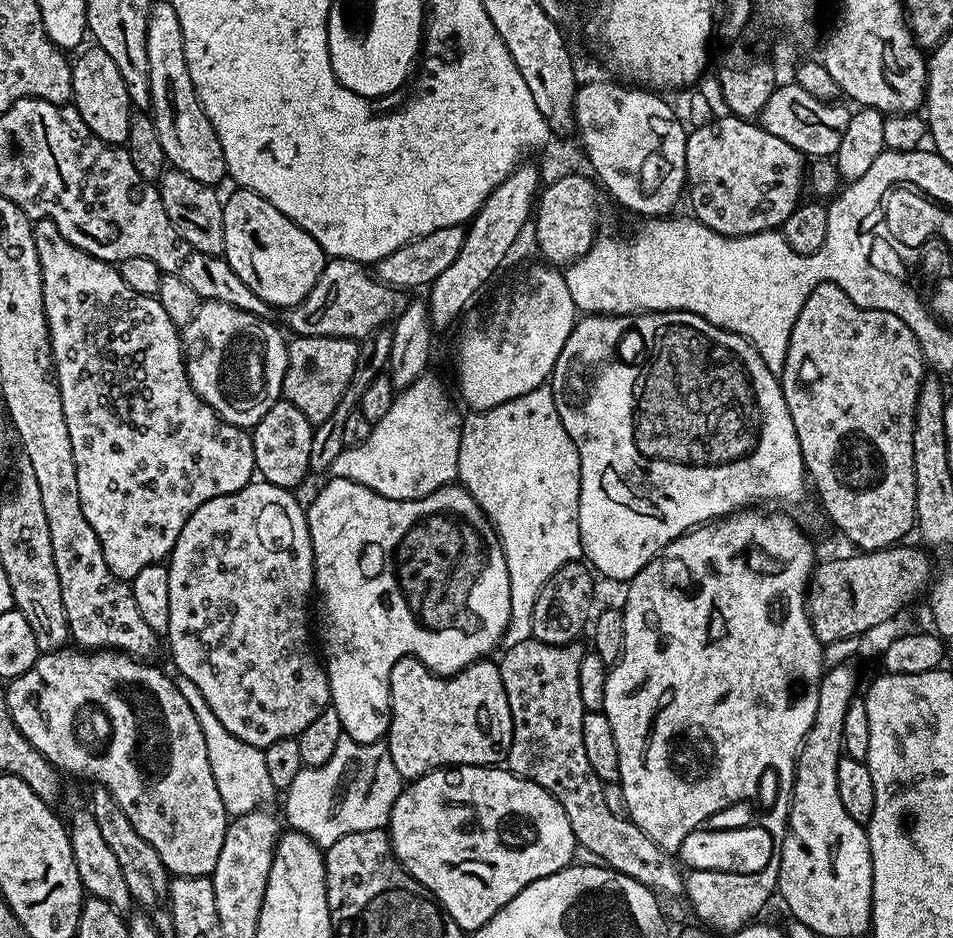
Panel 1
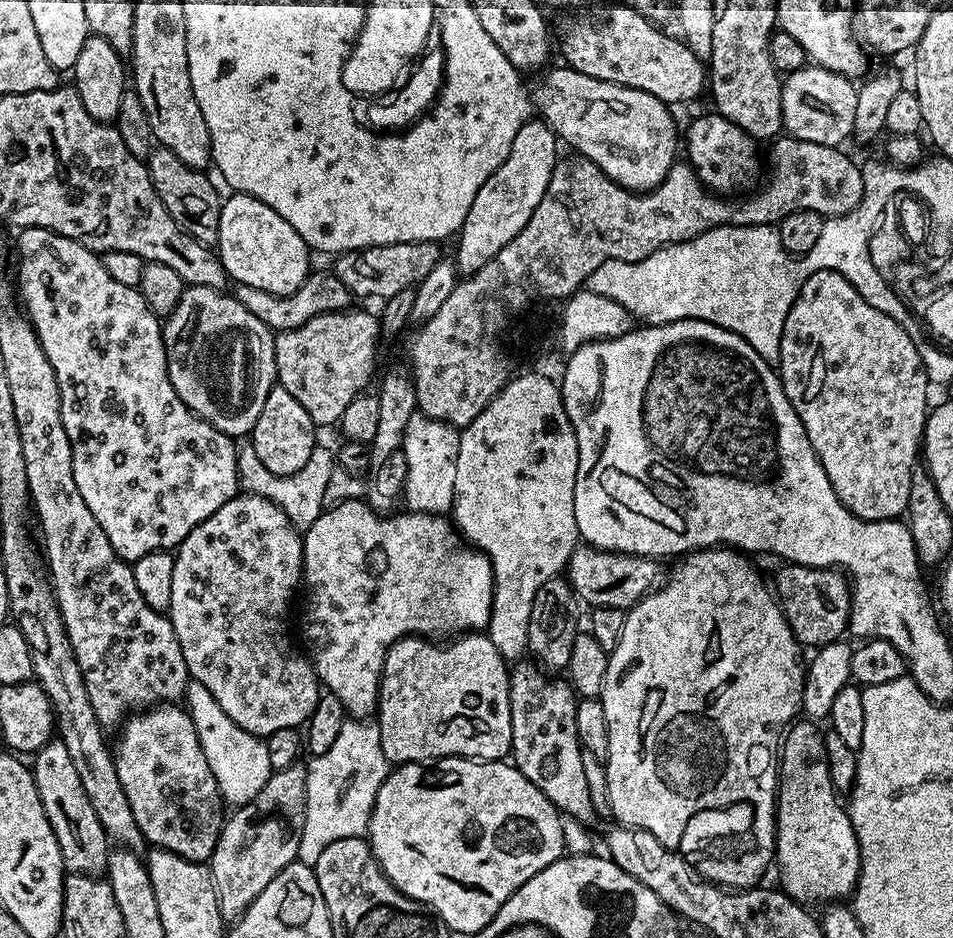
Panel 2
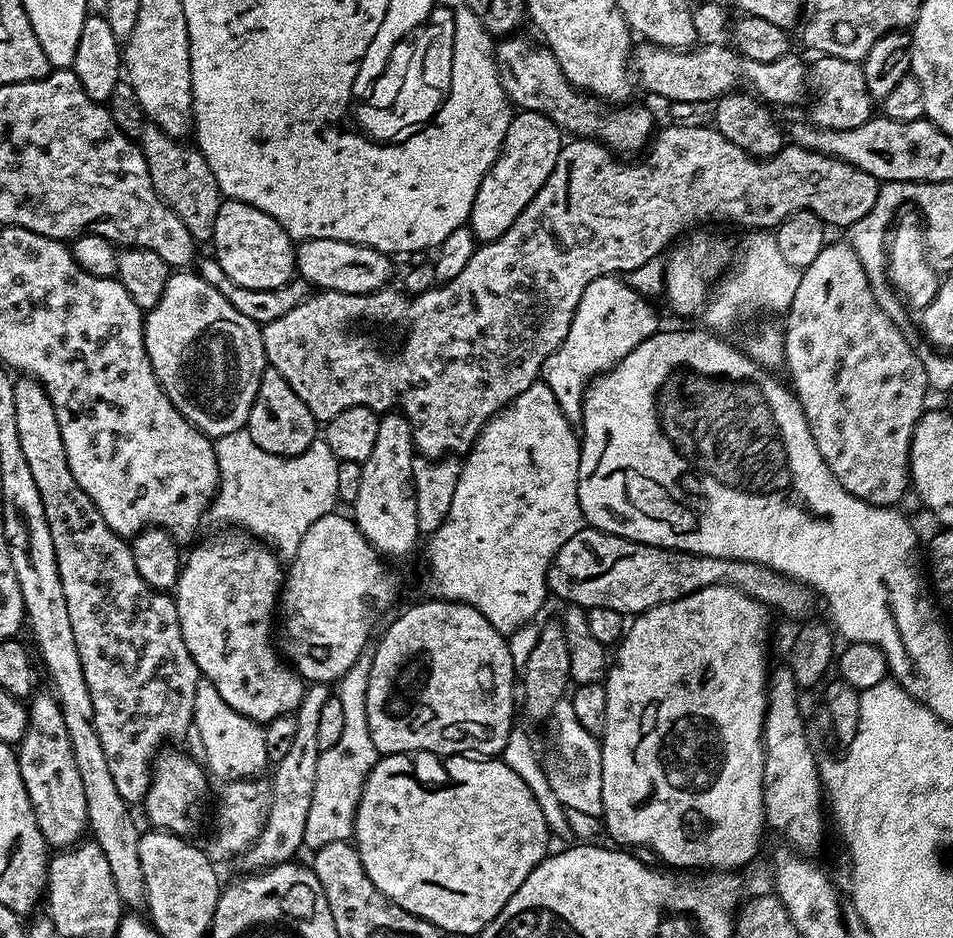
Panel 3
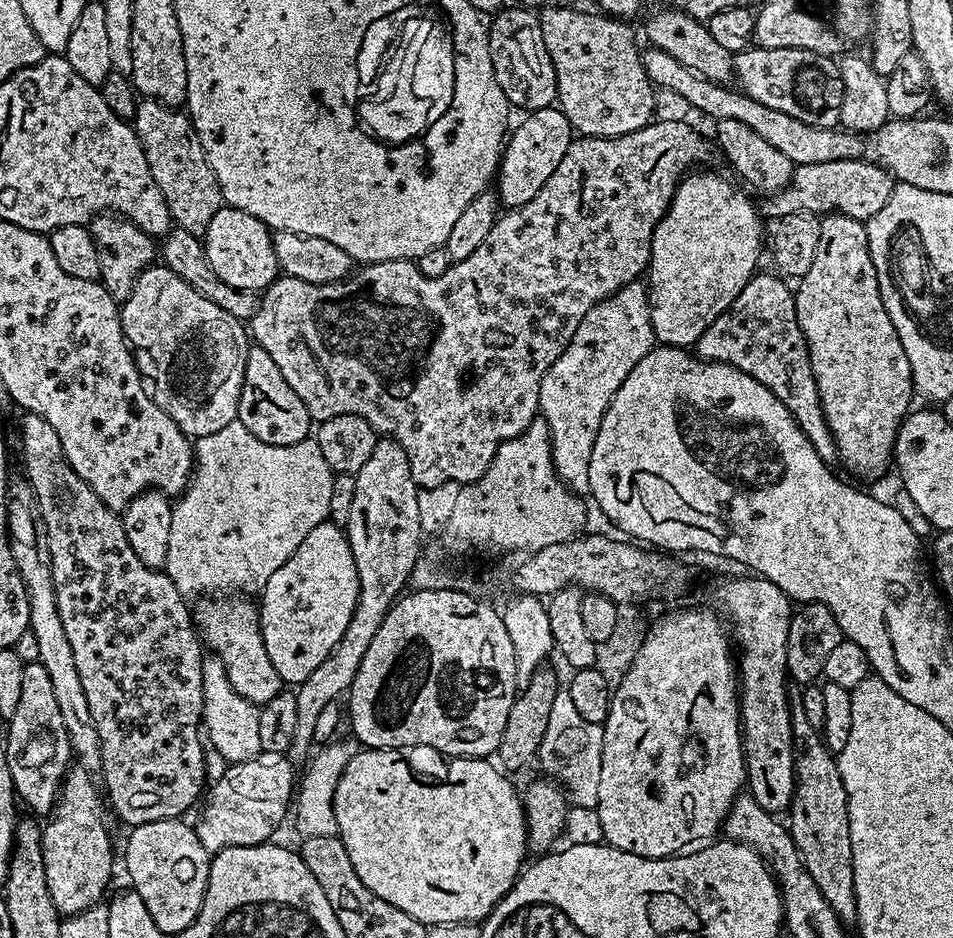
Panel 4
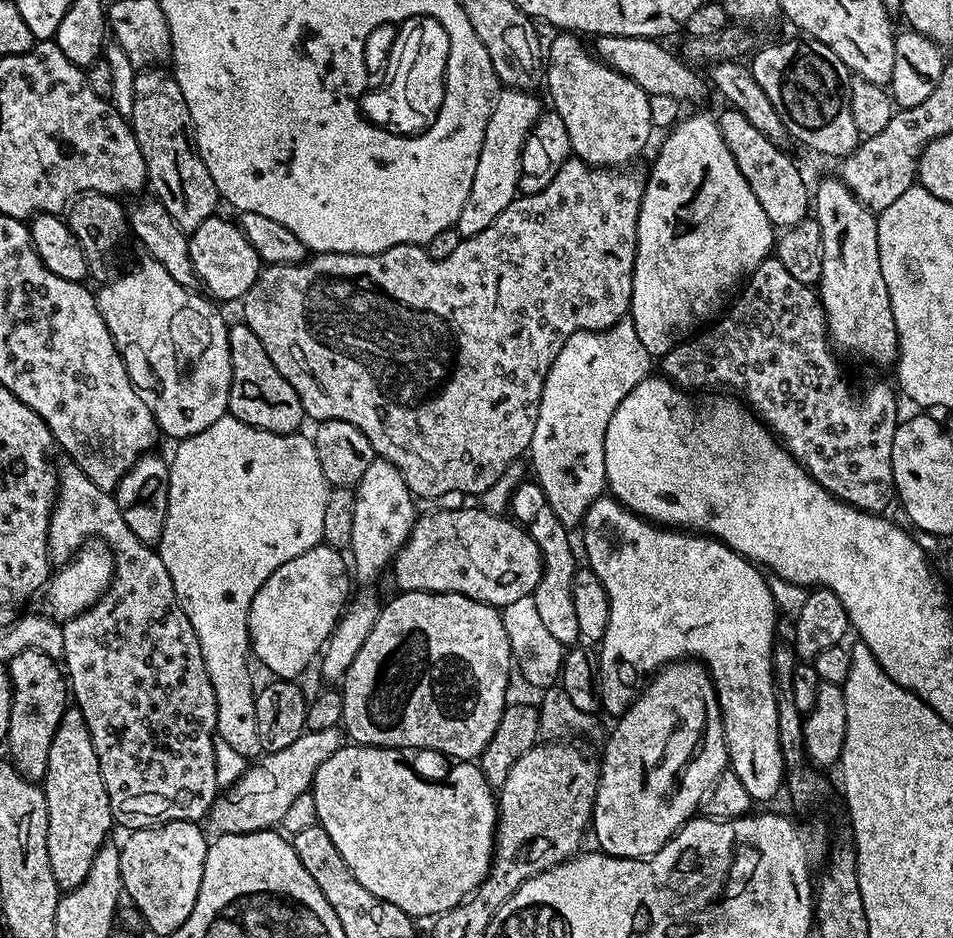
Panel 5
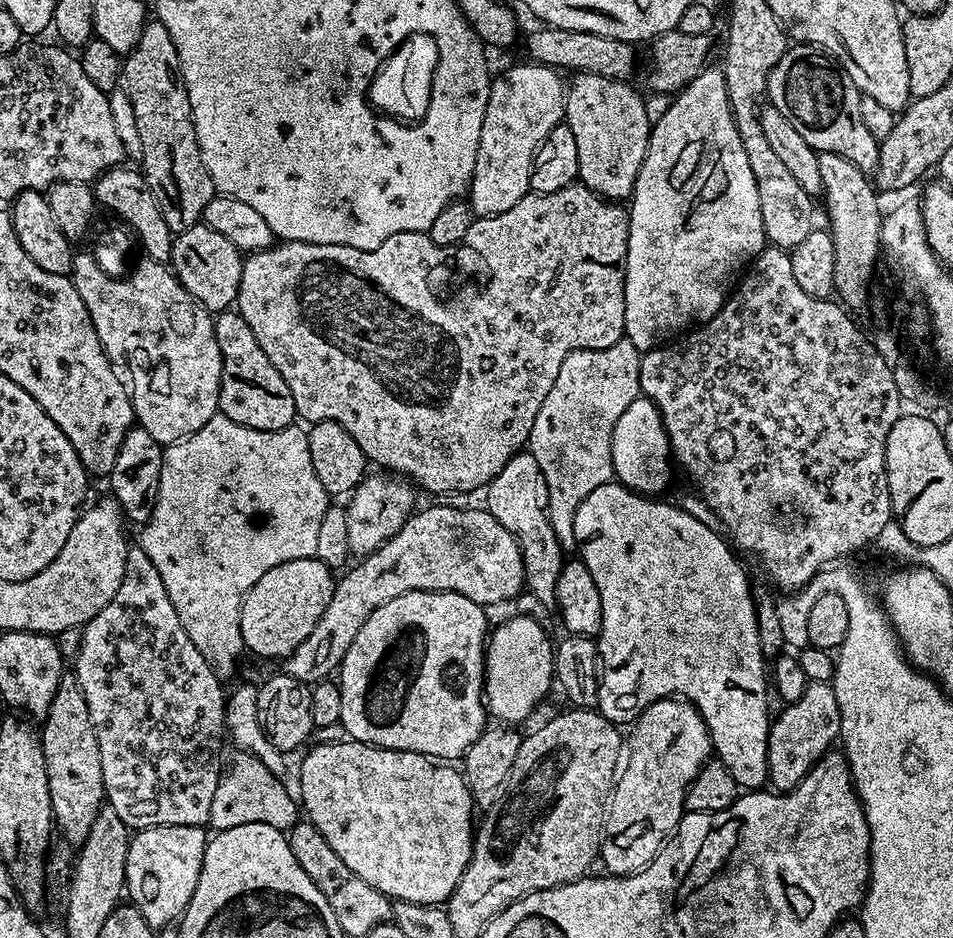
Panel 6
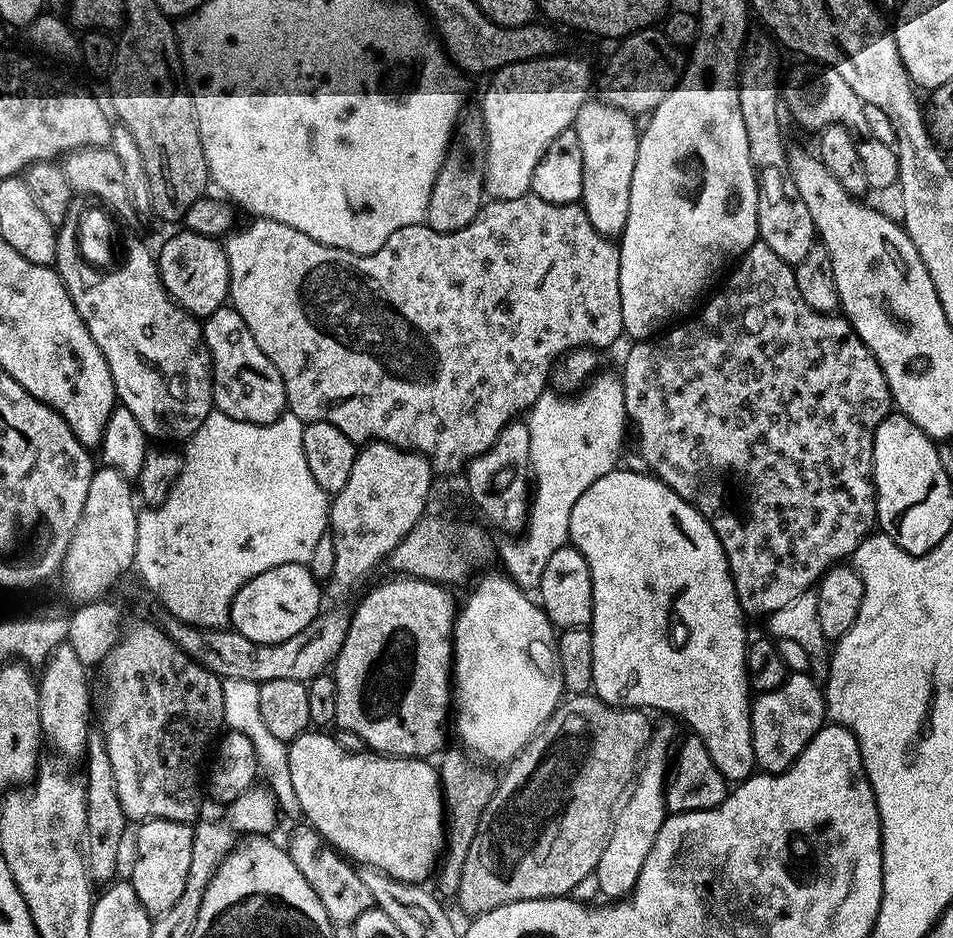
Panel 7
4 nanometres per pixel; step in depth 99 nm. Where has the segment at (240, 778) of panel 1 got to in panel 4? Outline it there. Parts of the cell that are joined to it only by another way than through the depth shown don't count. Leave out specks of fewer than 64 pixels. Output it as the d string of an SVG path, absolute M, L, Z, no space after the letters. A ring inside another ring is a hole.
M214 654L205 655L202 662L202 732L207 743L228 764L246 762L259 754L262 742L258 731L258 718L260 710L257 705L246 702L234 686L230 686L230 678L226 678L226 666Z

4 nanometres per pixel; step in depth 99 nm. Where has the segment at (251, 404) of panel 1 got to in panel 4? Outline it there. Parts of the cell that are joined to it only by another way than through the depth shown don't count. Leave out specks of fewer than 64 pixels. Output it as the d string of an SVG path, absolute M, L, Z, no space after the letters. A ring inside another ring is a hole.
M153 266L147 268L140 276L140 284L156 284L160 293L156 300L160 304L176 303L176 313L172 317L164 316L161 320L148 320L145 324L140 324L140 295L139 291L132 292L130 298L123 301L120 310L120 321L124 327L124 337L128 339L129 345L133 349L145 352L148 356L156 356L156 392L154 388L154 399L160 405L163 412L169 412L174 418L174 422L181 428L185 436L189 438L199 438L206 434L214 434L214 430L222 430L222 426L230 426L230 422L236 419L238 414L238 398L242 394L242 382L246 374L246 354L250 347L250 336L245 325L238 318L226 314L226 310L214 306L210 298L202 298L198 290L191 288L178 274L174 274L169 268L163 266ZM173 336L176 340L184 340L187 336L196 336L192 340L192 361L188 364L188 373L183 376L180 372L172 372L172 356L168 353L168 348L164 345L164 340Z

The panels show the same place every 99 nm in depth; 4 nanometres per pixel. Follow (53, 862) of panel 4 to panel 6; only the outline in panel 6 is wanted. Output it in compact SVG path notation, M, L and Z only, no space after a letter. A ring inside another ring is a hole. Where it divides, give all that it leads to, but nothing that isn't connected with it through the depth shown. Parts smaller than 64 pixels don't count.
M66 674L60 679L58 690L48 707L48 717L42 722L40 745L46 758L46 778L50 782L50 802L55 827L73 846L83 844L90 826L105 803L102 758L98 754L98 738L94 734L94 722L90 722L90 706L86 706L86 694L82 694L75 675Z

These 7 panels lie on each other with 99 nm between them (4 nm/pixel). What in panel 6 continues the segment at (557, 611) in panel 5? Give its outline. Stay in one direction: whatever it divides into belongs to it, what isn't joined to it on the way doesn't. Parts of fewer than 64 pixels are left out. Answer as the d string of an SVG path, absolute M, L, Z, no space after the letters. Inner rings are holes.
M521 450L502 466L502 470L487 485L488 504L486 511L520 544L520 553L524 559L524 582L529 593L532 593L545 609L556 607L556 587L560 567L566 563L565 553L562 551L558 538L554 534L552 520L548 516L548 487L546 478L532 457L531 452Z

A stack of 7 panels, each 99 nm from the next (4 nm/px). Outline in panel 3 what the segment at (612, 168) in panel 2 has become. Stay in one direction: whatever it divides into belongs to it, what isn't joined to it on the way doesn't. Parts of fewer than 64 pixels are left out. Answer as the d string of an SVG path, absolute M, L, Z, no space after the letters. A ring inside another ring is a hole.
M509 34L495 45L496 69L502 82L502 90L517 109L526 112L546 114L565 133L576 138L599 140L611 148L613 153L643 153L654 136L652 116L644 108L632 106L612 106L604 112L605 105L594 96L575 88L562 74L558 58L542 42L531 40L521 34Z

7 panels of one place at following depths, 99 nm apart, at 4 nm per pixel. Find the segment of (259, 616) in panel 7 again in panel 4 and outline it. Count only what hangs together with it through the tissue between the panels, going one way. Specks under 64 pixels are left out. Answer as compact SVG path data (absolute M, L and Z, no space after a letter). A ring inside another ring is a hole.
M325 522L314 526L306 538L302 538L302 546L286 558L283 568L279 568L270 576L266 586L259 593L260 629L266 642L266 654L270 654L270 662L274 670L278 670L281 681L288 686L299 686L326 662L326 658L342 642L342 634L346 634L346 626L350 626L350 618L354 614L354 606L358 602L358 570L354 564L354 554L350 550L347 535L342 534L341 525Z

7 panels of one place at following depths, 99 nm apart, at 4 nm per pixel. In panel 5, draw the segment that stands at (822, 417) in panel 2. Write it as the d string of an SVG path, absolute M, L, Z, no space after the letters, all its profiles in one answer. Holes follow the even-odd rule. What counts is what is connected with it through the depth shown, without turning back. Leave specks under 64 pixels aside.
M839 178L824 180L817 188L814 188L814 218L820 227L822 234L822 274L818 285L820 304L824 307L824 315L828 318L828 335L835 347L841 353L853 352L864 360L873 360L876 364L895 365L898 359L898 341L896 339L896 327L894 326L894 314L890 310L890 294L886 290L886 281L882 278L882 266L878 262L878 230L876 229L876 216L872 209L867 208L857 196L844 185Z

